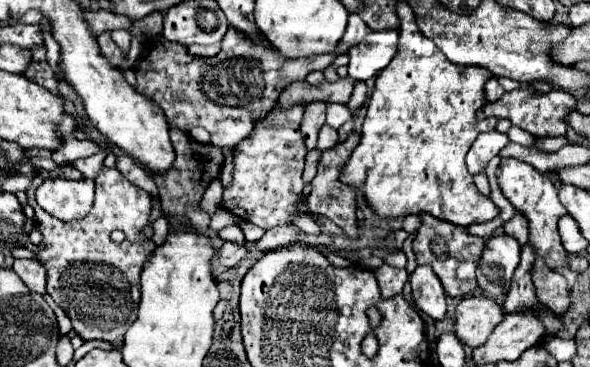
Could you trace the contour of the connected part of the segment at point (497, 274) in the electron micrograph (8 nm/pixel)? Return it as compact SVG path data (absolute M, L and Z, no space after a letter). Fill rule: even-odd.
M496 235L486 241L476 277L480 289L500 297L510 289L510 279L520 263L520 243L510 235Z

